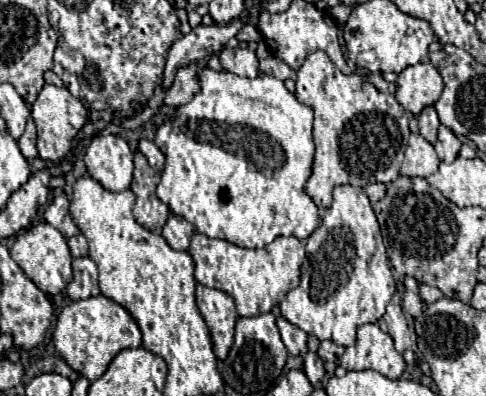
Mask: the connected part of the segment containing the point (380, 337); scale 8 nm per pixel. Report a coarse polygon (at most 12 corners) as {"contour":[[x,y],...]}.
{"contour":[[378,324],[358,328],[340,366],[396,380],[406,362]]}

